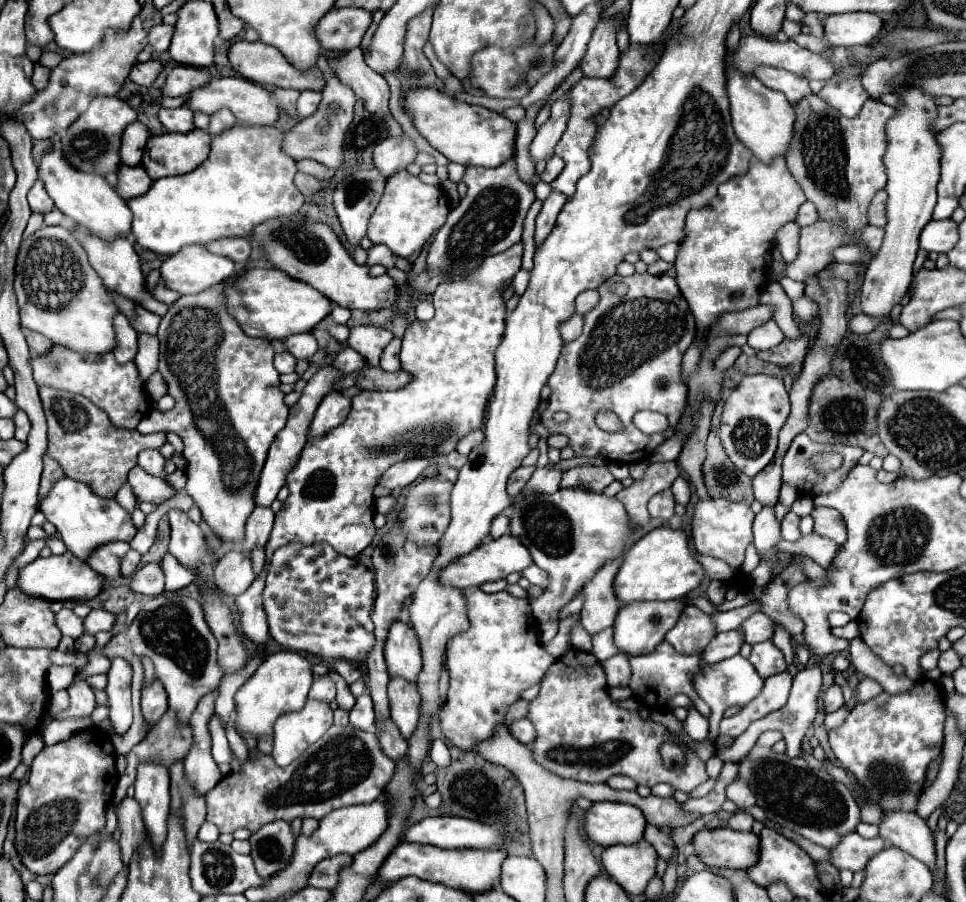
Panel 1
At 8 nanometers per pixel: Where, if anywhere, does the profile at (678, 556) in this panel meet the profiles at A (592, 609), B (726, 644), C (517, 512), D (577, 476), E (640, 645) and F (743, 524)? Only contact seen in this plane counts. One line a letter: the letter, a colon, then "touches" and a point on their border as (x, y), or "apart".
A: touches (615, 578)
B: apart
C: touches (646, 533)
D: apart
E: touches (652, 600)
F: touches (691, 543)

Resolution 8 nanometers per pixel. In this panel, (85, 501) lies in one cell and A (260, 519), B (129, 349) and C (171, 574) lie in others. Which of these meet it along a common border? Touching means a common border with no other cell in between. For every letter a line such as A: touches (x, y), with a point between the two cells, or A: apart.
A: apart
B: apart
C: apart

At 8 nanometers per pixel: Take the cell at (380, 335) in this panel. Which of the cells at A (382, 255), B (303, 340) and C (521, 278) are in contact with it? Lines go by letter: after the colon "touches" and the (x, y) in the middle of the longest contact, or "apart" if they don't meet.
A: apart
B: apart
C: apart

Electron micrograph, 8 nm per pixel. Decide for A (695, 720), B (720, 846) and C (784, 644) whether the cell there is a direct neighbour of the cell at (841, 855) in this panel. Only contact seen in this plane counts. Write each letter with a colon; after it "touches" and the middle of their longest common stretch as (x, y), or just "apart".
A: apart
B: apart
C: apart

